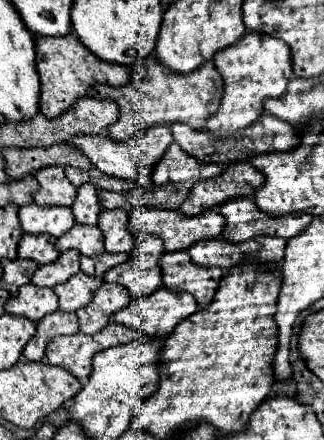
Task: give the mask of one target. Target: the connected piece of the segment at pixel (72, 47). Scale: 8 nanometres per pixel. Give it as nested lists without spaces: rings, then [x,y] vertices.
[[[75,34],[67,36],[37,36],[35,38],[35,50],[37,50],[37,72],[41,80],[41,96],[39,96],[39,112],[47,118],[55,118],[61,112],[65,112],[71,104],[75,104],[77,98],[85,96],[87,90],[95,82],[111,84],[111,86],[123,86],[131,80],[131,68],[123,64],[107,64],[105,60],[95,58],[95,54],[79,42]]]

